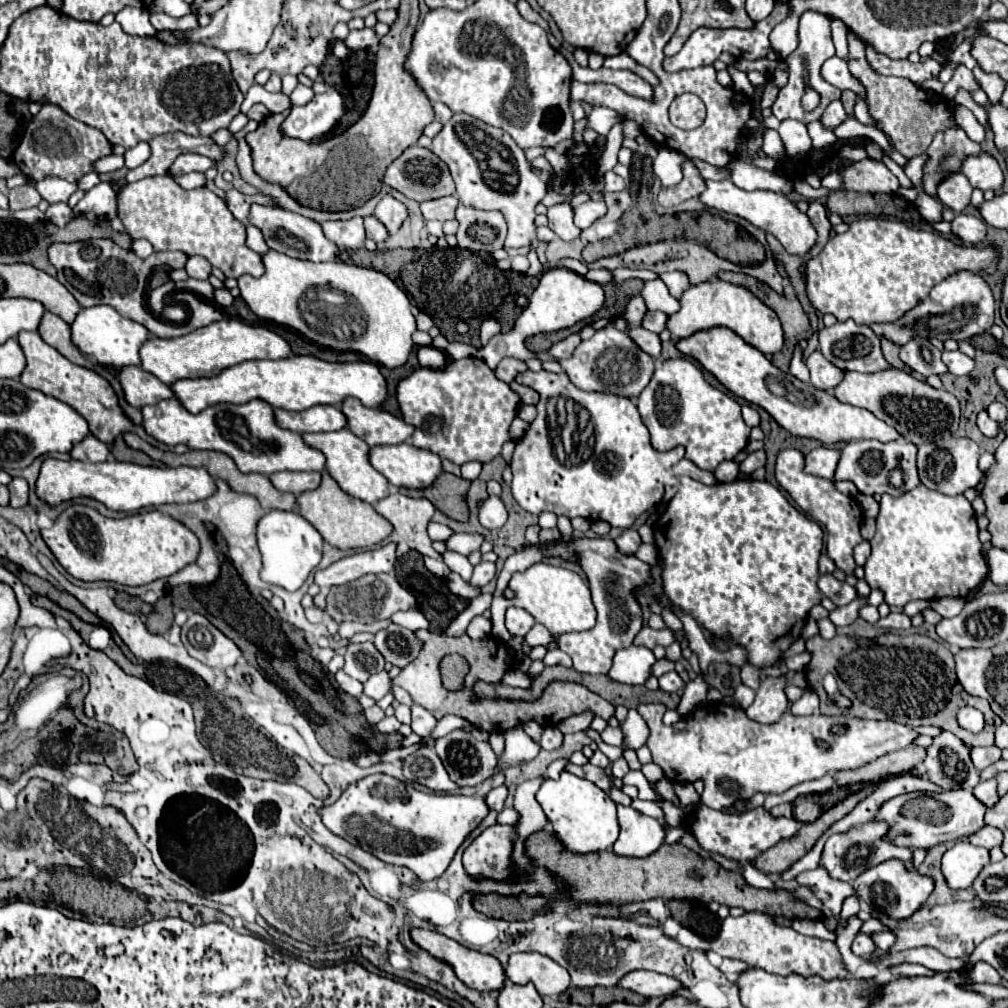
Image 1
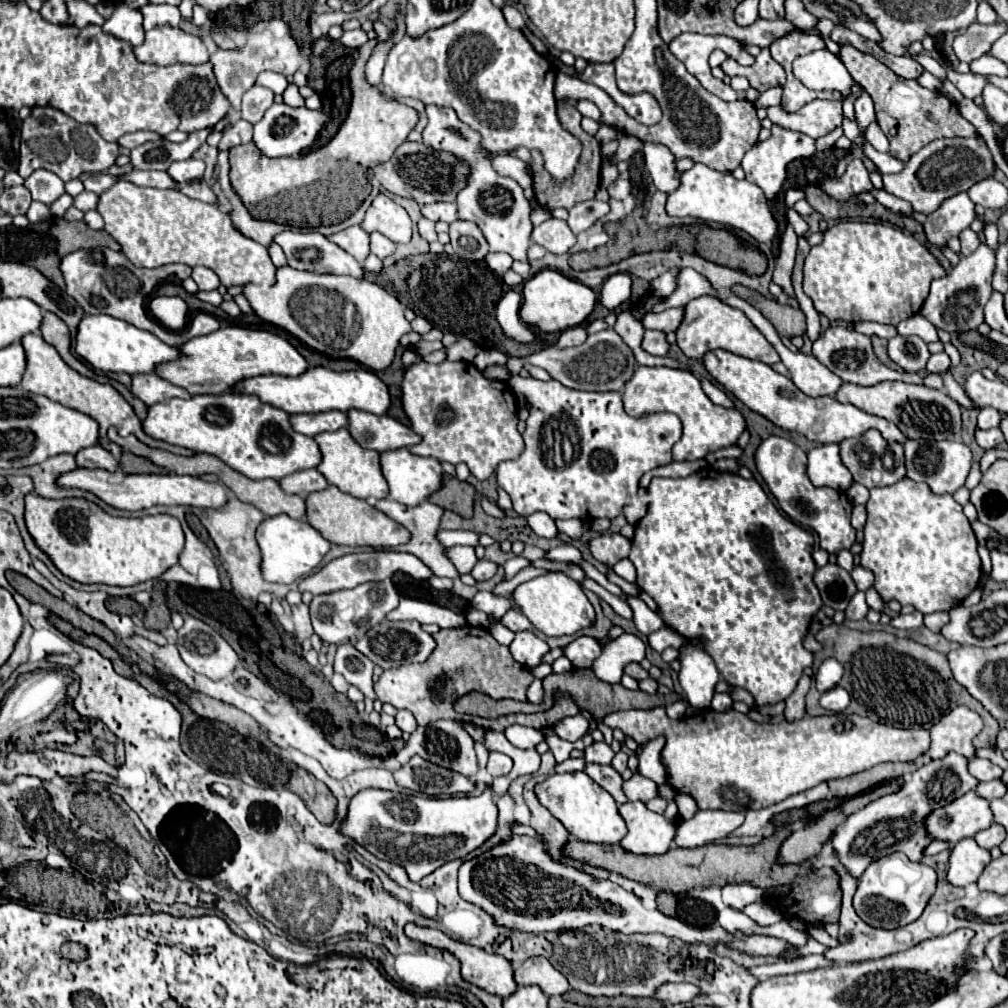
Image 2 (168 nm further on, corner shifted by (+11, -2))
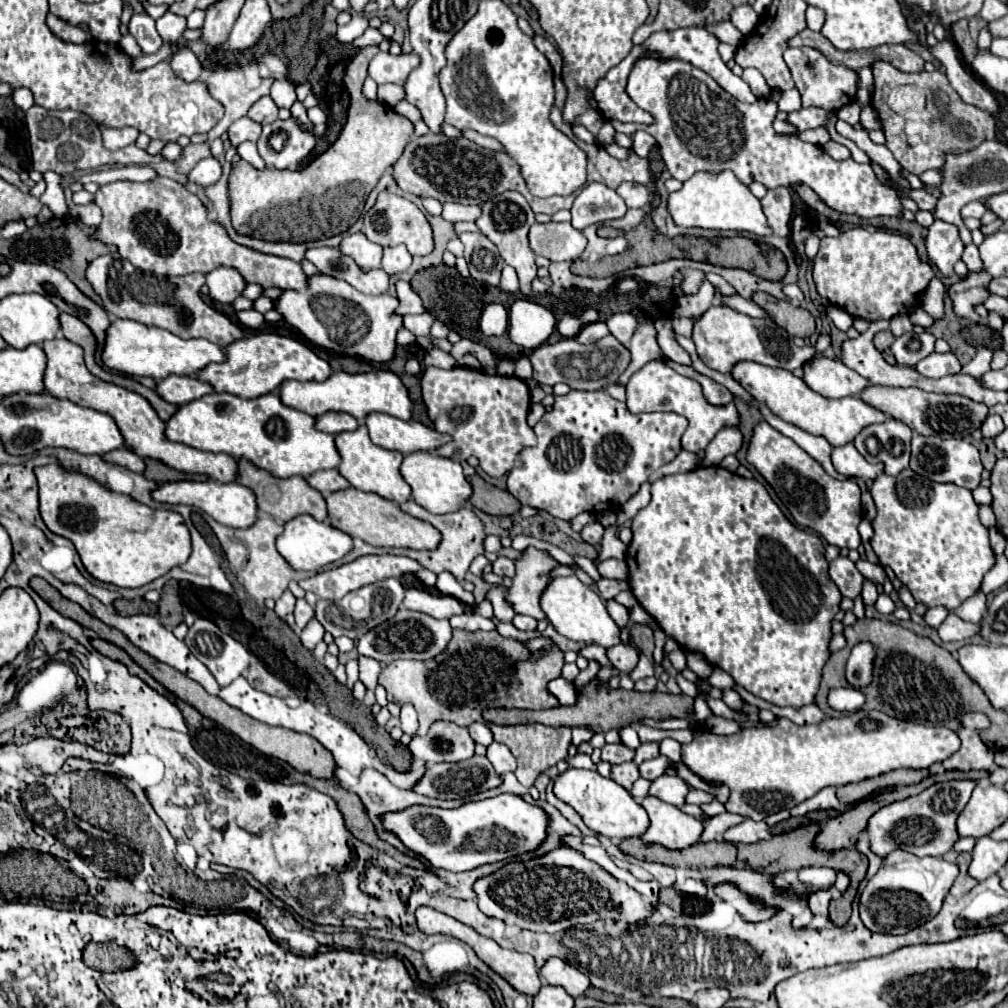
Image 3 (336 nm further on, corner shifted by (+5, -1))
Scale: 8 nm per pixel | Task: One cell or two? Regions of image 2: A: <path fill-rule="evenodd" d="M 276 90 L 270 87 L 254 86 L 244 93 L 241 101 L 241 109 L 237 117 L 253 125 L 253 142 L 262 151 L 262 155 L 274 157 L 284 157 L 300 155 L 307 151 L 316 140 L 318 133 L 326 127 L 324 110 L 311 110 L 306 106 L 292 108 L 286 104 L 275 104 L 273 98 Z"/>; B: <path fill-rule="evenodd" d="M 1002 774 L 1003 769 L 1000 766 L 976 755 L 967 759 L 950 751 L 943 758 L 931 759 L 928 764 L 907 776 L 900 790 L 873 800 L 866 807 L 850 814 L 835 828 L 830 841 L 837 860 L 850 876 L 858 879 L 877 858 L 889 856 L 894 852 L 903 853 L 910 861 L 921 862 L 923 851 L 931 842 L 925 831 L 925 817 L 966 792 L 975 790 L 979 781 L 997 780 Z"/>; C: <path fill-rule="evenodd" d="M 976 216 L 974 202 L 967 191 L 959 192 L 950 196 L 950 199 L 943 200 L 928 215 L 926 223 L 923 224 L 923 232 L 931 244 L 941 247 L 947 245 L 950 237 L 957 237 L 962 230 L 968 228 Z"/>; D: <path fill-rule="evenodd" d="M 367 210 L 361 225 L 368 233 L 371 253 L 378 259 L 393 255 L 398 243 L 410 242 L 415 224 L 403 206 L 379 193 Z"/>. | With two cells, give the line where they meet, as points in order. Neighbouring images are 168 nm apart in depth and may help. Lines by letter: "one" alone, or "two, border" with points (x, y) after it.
A: two, border (274, 104), (263, 115), (253, 125)
B: two, border (967, 759), (967, 769), (979, 780)
C: one
D: two, border (368, 233), (374, 230), (379, 231), (395, 244)

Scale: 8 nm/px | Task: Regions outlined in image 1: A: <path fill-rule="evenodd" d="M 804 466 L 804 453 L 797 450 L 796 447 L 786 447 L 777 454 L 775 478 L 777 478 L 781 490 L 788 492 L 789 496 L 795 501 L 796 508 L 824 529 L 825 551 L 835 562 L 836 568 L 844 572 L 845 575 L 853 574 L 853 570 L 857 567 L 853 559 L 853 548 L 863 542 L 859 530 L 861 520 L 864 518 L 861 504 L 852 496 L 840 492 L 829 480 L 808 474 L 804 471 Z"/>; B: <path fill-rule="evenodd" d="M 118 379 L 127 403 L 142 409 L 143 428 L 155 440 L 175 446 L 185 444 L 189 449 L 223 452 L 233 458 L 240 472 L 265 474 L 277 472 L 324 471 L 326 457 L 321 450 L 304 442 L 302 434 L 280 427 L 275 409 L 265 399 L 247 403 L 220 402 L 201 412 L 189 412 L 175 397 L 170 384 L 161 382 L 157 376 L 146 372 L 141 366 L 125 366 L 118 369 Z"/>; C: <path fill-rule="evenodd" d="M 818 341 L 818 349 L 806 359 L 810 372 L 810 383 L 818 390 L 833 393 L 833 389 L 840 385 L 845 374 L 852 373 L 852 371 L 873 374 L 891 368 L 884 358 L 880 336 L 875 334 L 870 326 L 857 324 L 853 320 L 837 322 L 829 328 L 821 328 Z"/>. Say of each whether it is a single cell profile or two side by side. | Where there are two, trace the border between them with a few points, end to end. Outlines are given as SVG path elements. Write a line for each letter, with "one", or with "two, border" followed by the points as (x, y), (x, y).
A: one
B: two, border (173, 397), (146, 405), (142, 409)
C: two, border (818, 348), (827, 360), (846, 372)

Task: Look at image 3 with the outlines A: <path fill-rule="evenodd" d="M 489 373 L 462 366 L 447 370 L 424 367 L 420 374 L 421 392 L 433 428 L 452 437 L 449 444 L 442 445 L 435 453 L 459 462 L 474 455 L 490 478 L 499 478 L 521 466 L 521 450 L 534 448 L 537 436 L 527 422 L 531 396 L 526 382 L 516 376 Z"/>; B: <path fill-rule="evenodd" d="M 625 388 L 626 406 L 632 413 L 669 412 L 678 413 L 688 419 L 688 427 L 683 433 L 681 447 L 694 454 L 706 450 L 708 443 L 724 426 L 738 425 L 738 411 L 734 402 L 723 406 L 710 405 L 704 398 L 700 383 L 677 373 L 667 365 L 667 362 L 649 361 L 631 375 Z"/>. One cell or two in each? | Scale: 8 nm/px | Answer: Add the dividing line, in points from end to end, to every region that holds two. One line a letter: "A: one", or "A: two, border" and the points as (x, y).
A: one
B: one

